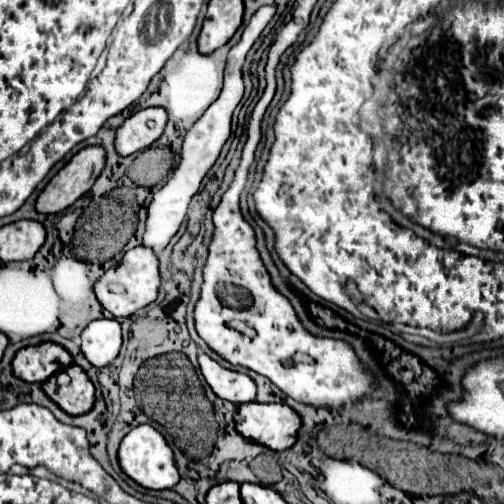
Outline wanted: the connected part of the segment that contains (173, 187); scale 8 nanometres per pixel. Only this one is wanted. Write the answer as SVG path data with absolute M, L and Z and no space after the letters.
M265 5L265 7L257 9L257 13L243 27L243 33L241 33L239 43L233 45L229 49L229 55L227 55L225 83L223 83L221 95L203 113L203 117L187 131L187 135L183 139L183 145L181 145L179 161L173 167L171 177L167 179L167 183L157 193L153 193L151 203L147 205L147 221L145 221L147 229L145 229L145 235L143 235L143 247L153 249L155 255L159 255L167 247L167 243L171 241L171 237L179 231L179 227L181 227L181 223L185 219L185 213L187 213L187 207L189 207L193 195L199 191L205 173L213 167L215 159L219 157L219 151L223 149L225 141L231 135L231 115L233 115L233 109L239 105L239 101L243 97L243 75L241 75L241 67L243 67L243 61L245 61L245 55L253 47L253 43L257 41L257 37L261 35L261 31L265 29L265 25L271 21L273 15L275 15L275 7L273 5Z

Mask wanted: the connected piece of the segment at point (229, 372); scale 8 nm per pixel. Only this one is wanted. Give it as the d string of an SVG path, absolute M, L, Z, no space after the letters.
M201 353L197 357L197 369L201 371L205 383L211 387L211 391L219 399L231 401L235 405L255 401L257 387L255 387L255 383L247 375L237 373L233 369L221 367L217 361L213 361L205 353Z

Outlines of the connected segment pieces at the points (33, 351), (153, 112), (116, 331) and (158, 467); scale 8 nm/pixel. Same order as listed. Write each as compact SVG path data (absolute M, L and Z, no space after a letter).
M41 343L25 347L15 353L11 361L13 375L27 383L43 383L53 373L71 365L71 355L55 343Z
M149 107L133 113L115 131L115 151L121 157L145 151L159 139L167 123L167 111L161 107Z
M115 319L91 321L81 331L81 353L93 367L109 365L121 349L121 325Z
M139 425L123 437L117 449L117 461L119 461L121 471L145 489L155 489L155 491L171 489L179 481L179 471L173 461L173 451L169 443L163 439L163 435L155 431L151 425Z

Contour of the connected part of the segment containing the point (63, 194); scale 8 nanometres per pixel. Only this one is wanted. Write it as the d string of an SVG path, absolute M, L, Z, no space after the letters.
M85 147L71 157L71 161L59 169L59 173L45 185L35 201L39 213L51 215L71 207L83 197L105 165L105 151L101 147Z

